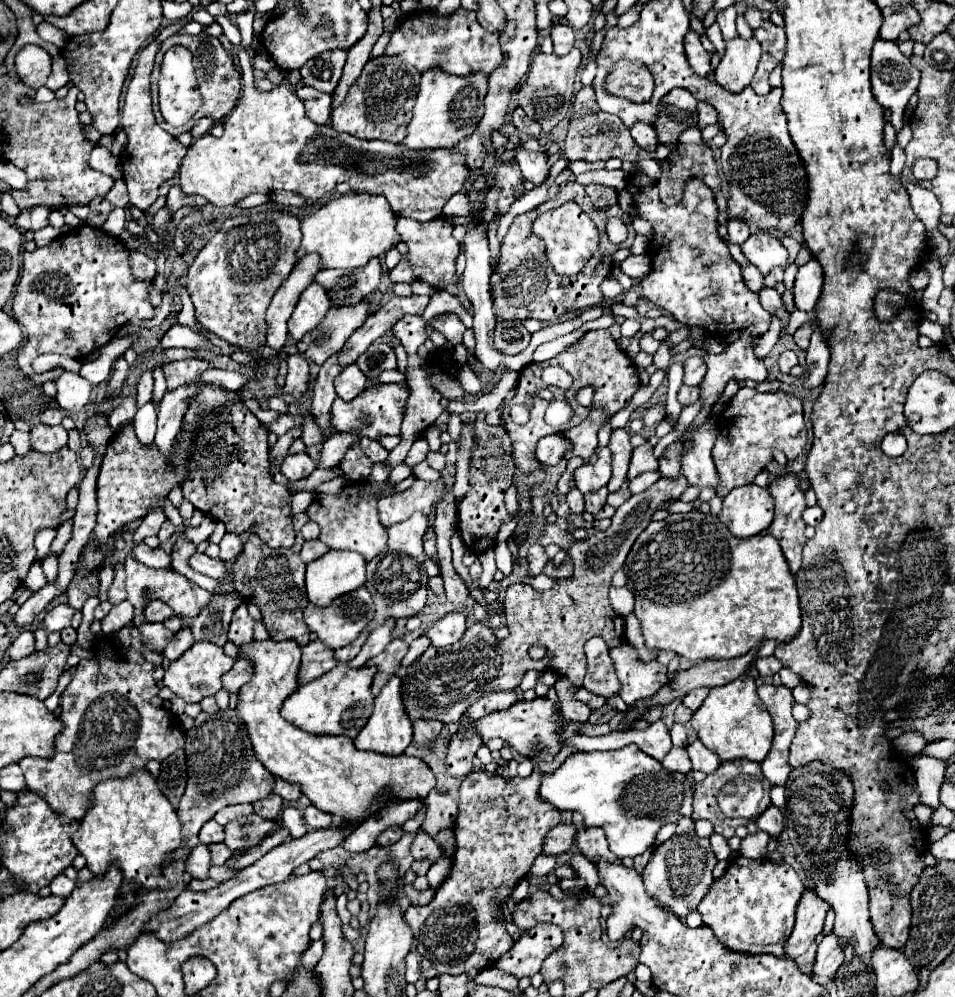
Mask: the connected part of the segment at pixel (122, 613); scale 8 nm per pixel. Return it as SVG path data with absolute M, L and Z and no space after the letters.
M130 602L116 604L112 606L110 614L100 622L100 630L104 634L114 634L120 628L124 628L128 622L132 622L132 616L134 616L134 606Z

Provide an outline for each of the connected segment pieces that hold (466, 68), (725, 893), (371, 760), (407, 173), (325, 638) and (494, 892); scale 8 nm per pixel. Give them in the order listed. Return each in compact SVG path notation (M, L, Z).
M462 8L450 16L436 16L432 12L412 14L392 32L386 56L398 56L404 62L416 66L420 72L426 72L430 68L442 68L456 76L468 76L470 72L484 72L490 76L502 62L498 36L490 34L478 24L476 12L468 12Z
M738 856L734 862L730 862L728 872L722 880L716 880L710 888L710 892L704 896L704 900L698 904L698 912L702 914L702 920L708 928L714 930L716 938L734 952L744 954L774 954L778 958L784 956L784 942L788 940L792 928L794 928L794 916L796 906L800 902L800 896L804 894L806 886L802 884L796 870L784 862L774 864L768 858L760 860L748 860L744 856Z
M292 640L274 642L250 642L240 646L240 656L254 662L254 676L248 684L240 688L240 698L236 712L244 720L256 758L276 776L292 784L300 784L302 794L310 798L320 810L334 814L338 818L358 818L366 812L380 790L388 790L390 798L420 798L424 800L428 792L436 786L436 778L428 764L418 758L386 756L376 752L356 750L352 738L348 736L320 736L308 734L294 724L288 724L280 716L284 700L300 688L300 646Z
M244 46L238 48L238 66L242 70L244 92L238 105L230 112L224 123L224 136L214 138L210 134L204 134L202 138L194 140L188 148L186 156L180 164L180 188L186 194L198 194L206 198L214 206L232 206L234 202L260 192L260 194L272 194L276 190L288 190L294 194L300 194L306 200L318 200L326 192L334 190L336 184L348 182L352 186L352 192L376 192L384 194L390 200L390 206L396 214L408 216L418 222L428 222L438 216L442 216L444 204L464 188L464 184L470 178L470 168L466 166L466 154L448 148L448 150L408 150L402 148L402 144L394 142L382 142L382 140L360 140L350 134L340 134L332 126L314 124L306 112L304 104L296 98L296 94L280 84L272 92L260 92L254 88L254 68L252 60Z
M358 588L358 590L354 590L354 592L350 592L350 594L346 594L346 596L340 596L340 598L336 598L330 606L326 606L326 608L318 608L318 606L314 606L314 604L308 604L306 606L306 610L304 610L304 620L306 620L306 624L308 624L308 628L312 630L312 632L316 632L318 634L318 638L326 644L326 646L330 646L330 648L340 648L340 646L348 646L348 644L352 644L358 636L360 636L360 632L368 626L368 622L374 618L374 602L372 602L372 596L370 596L370 592L366 590L366 588Z
M570 744L564 746L554 762L536 764L528 778L516 776L506 782L490 772L470 772L464 778L458 800L460 812L454 824L456 852L452 856L452 870L428 906L408 908L404 914L410 928L414 928L416 950L434 962L440 974L466 972L474 978L512 948L514 940L506 932L504 922L500 922L502 904L514 886L528 876L546 832L560 824L560 812L536 796L540 776L560 768L572 752L580 750Z

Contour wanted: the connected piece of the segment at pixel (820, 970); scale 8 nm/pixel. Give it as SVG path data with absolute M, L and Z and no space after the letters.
M834 934L826 936L818 944L816 960L814 960L814 966L812 966L812 974L834 976L836 970L842 966L842 962L844 962L844 952L842 952L838 936L834 936Z

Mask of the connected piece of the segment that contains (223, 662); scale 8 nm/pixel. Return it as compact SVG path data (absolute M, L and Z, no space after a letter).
M194 642L190 650L186 650L180 660L172 662L164 672L164 686L168 686L176 696L184 702L200 702L206 696L214 696L222 688L222 674L226 674L234 666L234 658L226 656L224 650L210 642Z

